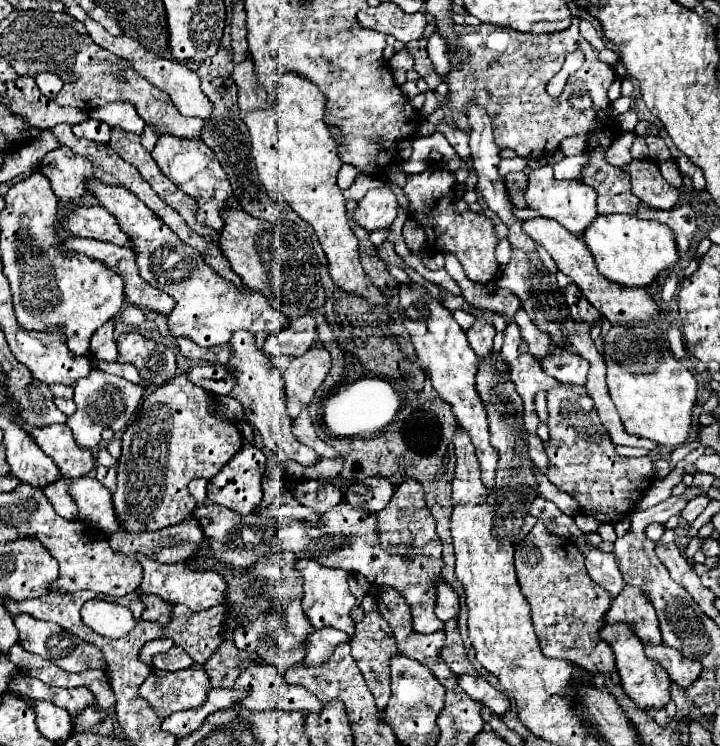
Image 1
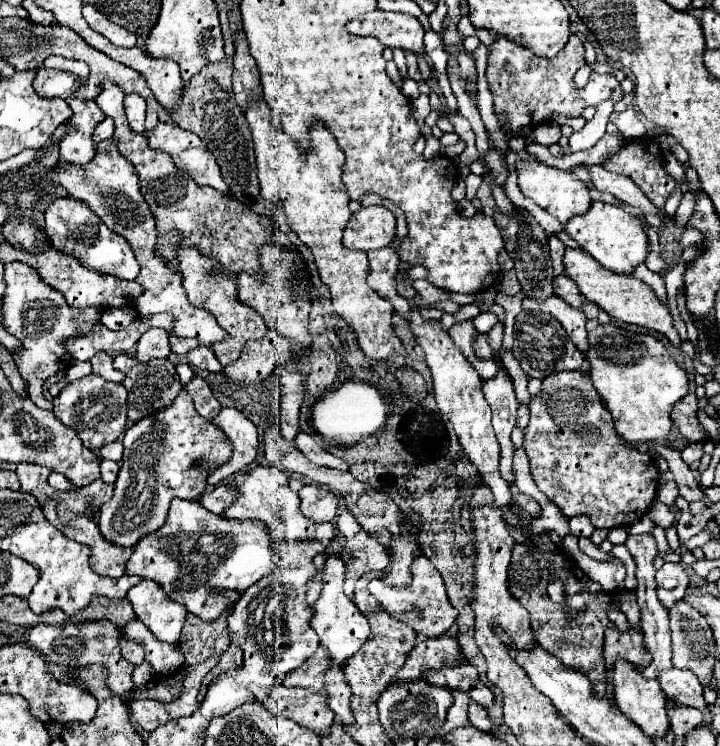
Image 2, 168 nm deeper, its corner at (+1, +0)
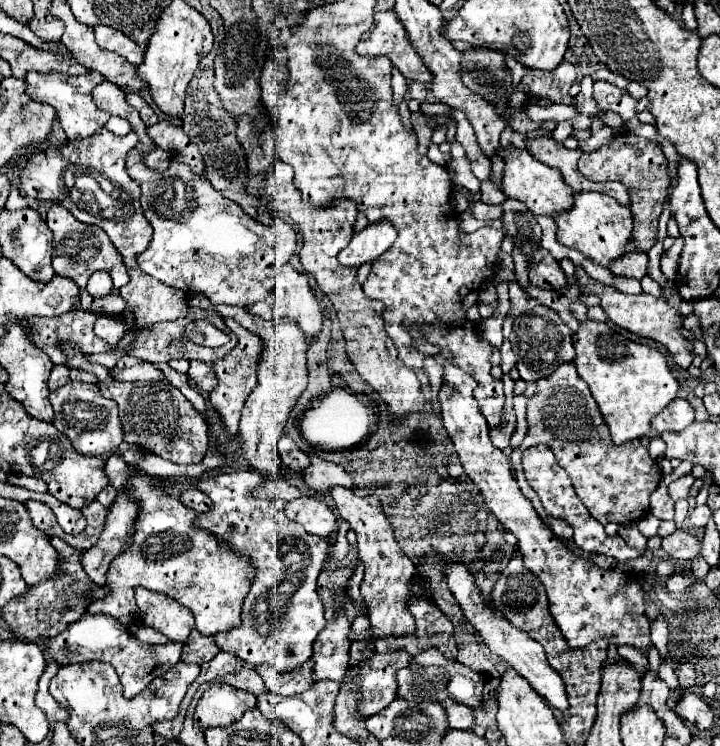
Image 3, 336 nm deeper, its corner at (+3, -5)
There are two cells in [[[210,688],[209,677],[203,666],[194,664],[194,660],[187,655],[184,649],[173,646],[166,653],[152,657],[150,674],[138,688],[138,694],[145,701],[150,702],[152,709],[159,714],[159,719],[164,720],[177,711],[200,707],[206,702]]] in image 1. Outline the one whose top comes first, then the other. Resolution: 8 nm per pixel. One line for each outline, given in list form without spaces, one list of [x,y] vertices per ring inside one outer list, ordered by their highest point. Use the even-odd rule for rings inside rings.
[[[173,646],[166,653],[157,654],[157,656],[152,657],[151,668],[173,672],[193,667],[193,665],[194,660],[187,655],[184,649]]]
[[[196,664],[193,667],[179,669],[177,671],[165,671],[151,668],[150,674],[143,681],[138,694],[145,701],[150,702],[150,706],[159,714],[159,719],[164,720],[166,717],[177,711],[186,711],[195,709],[206,702],[208,691],[210,691],[208,674],[205,673],[203,666]]]

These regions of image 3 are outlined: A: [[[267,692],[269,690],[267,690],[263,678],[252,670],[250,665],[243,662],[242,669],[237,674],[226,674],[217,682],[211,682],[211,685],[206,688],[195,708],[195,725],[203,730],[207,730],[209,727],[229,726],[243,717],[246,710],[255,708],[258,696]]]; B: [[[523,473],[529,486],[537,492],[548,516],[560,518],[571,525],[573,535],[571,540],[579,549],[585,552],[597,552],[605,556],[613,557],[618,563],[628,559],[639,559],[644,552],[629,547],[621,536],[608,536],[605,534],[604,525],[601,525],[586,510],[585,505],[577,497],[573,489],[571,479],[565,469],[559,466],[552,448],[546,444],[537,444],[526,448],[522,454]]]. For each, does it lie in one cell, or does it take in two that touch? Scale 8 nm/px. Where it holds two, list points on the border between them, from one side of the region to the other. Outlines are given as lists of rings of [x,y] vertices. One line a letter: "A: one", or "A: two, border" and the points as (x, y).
A: two, border (217, 681), (227, 683), (234, 688), (245, 689), (257, 697)
B: one

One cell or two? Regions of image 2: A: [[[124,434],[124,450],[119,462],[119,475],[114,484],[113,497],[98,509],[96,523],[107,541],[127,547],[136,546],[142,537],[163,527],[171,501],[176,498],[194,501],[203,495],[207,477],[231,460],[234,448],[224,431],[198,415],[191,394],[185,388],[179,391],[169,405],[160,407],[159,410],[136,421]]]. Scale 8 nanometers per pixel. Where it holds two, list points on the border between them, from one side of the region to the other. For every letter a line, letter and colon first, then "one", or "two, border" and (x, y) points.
A: one

